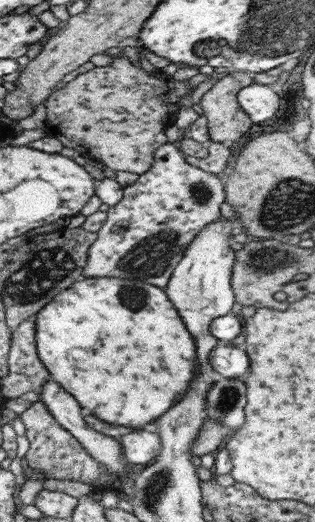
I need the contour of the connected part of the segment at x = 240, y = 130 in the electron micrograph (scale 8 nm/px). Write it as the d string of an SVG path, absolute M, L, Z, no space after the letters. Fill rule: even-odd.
M233 72L217 77L217 82L201 96L199 106L206 119L208 143L230 144L247 132L251 122L236 102L241 88L253 84L252 74Z

